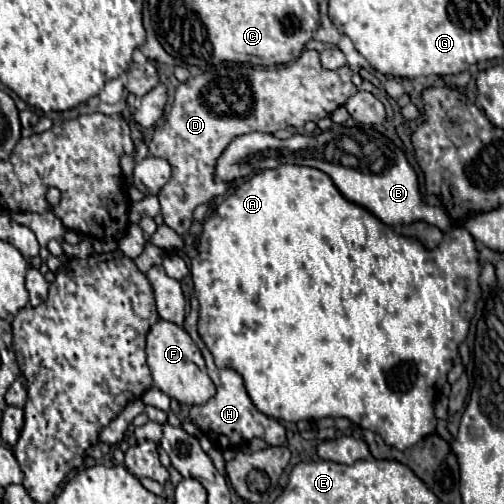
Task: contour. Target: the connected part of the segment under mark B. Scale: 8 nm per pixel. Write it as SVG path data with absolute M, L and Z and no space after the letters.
M333 124L331 130L325 130L321 134L295 134L287 140L279 140L263 132L249 132L231 140L231 144L223 150L223 156L219 156L215 164L215 180L239 182L249 178L253 170L277 168L281 164L311 166L329 174L347 200L365 206L387 226L423 220L443 232L452 228L450 217L443 207L423 202L417 174L405 158L403 150L399 150L387 136L379 134L373 128L349 128Z

